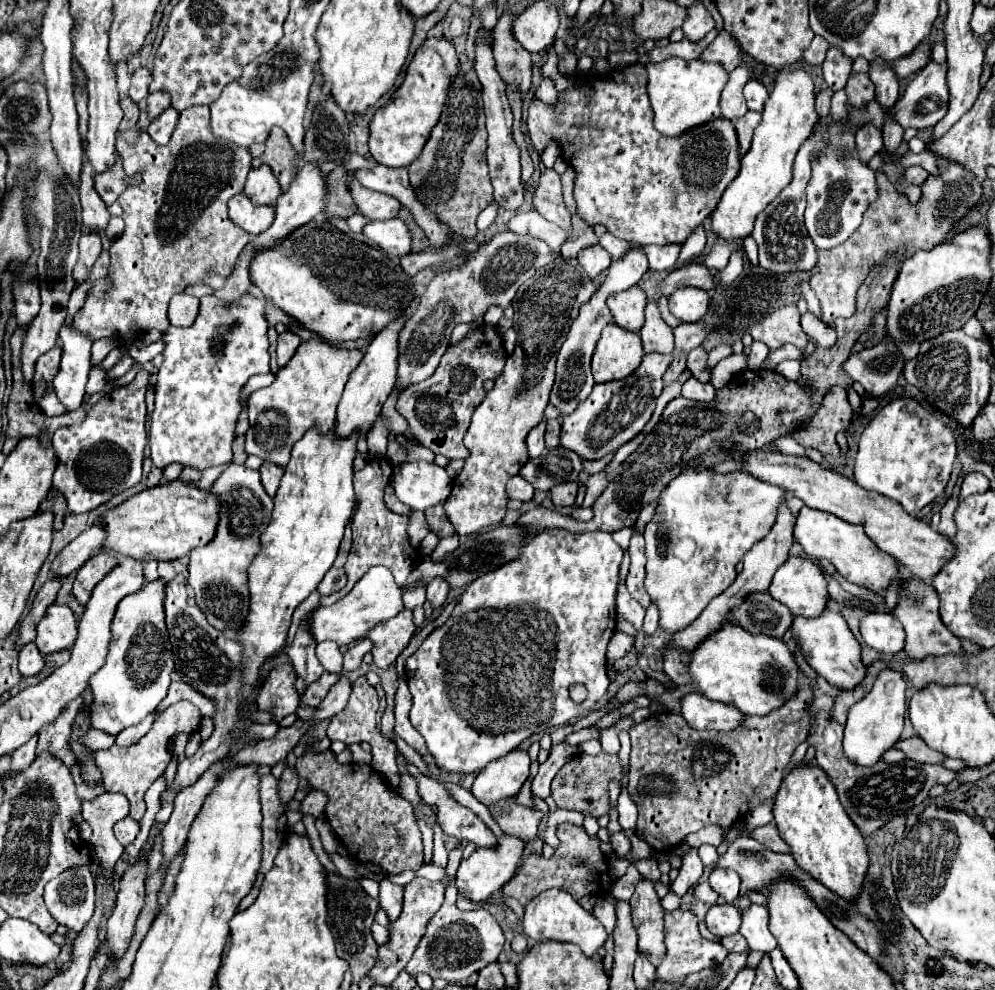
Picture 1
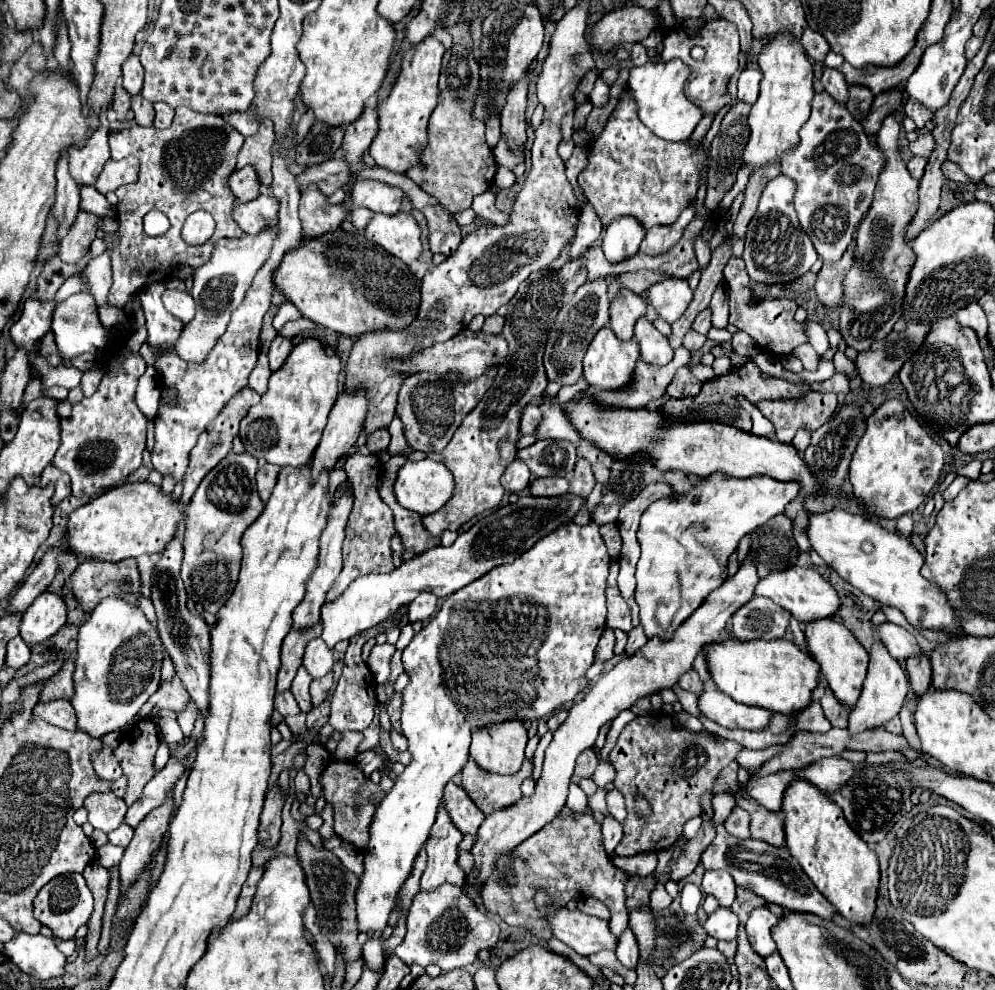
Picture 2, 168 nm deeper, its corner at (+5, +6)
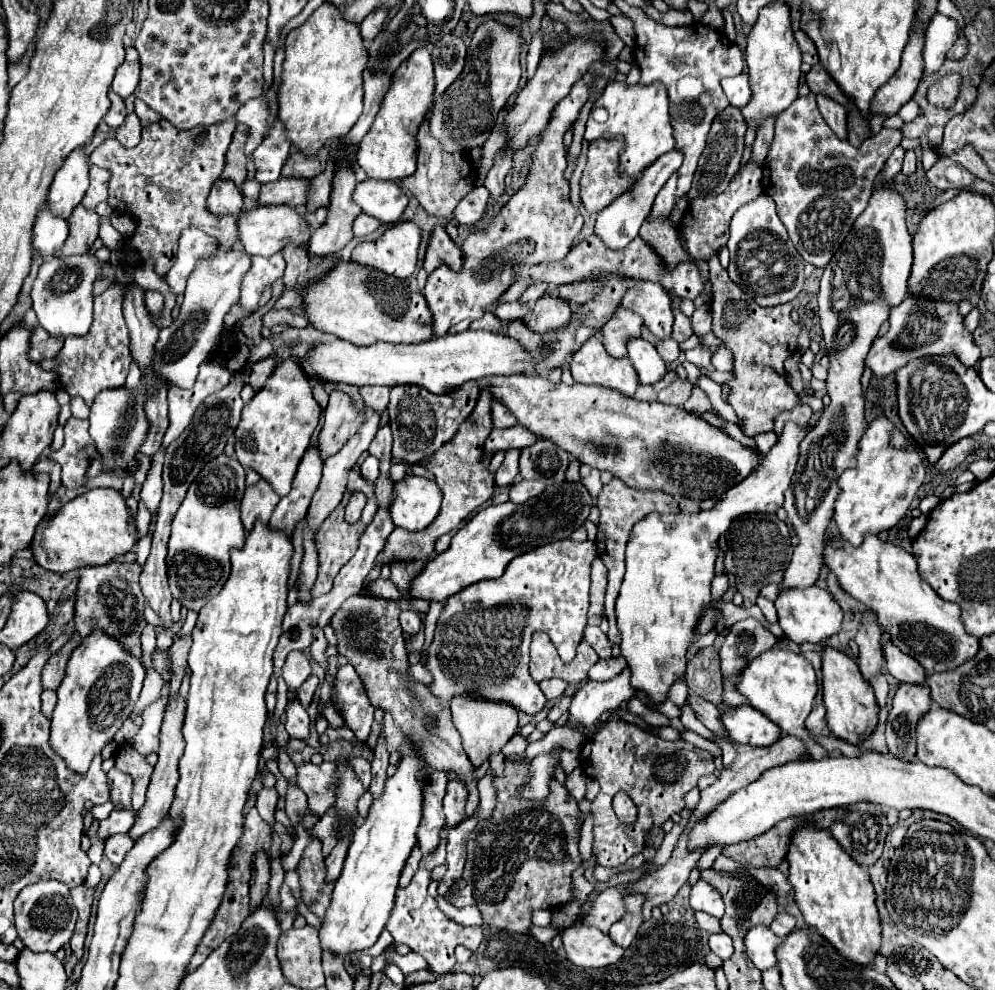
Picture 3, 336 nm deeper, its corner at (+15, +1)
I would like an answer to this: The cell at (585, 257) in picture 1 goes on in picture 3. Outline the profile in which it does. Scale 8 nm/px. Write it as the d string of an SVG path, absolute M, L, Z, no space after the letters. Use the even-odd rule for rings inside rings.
M543 295L537 299L533 313L527 317L527 327L537 333L547 333L547 331L557 331L561 325L567 325L567 321L573 317L569 301L553 295Z

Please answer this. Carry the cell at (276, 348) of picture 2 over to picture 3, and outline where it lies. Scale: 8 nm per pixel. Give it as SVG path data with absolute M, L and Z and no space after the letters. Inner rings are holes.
M267 357L267 359L261 359L261 361L257 361L257 363L251 365L249 383L251 383L251 387L253 387L255 391L259 391L259 389L265 385L267 377L269 377L269 375L273 373L273 369L275 369L275 363L277 363L275 357Z

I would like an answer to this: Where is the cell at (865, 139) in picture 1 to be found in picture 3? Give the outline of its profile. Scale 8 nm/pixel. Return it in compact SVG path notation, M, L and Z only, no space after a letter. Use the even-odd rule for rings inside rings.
M913 27L911 39L901 57L901 67L895 71L891 81L877 91L871 103L873 115L891 117L901 109L901 105L905 105L913 97L921 81L921 49L923 49L923 35L917 35L917 29Z

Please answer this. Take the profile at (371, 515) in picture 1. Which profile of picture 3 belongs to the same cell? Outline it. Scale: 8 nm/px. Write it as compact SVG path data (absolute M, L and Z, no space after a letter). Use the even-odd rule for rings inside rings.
M351 471L351 473L349 473L349 483L347 483L347 487L349 487L349 489L345 490L345 497L343 497L343 503L339 505L339 509L333 511L333 513L329 515L329 519L325 519L325 523L323 523L321 529L317 531L319 575L317 575L317 581L315 581L313 589L311 589L311 595L313 595L313 597L319 597L319 595L327 593L327 591L333 587L333 579L335 579L335 575L337 575L339 569L341 569L341 567L355 555L355 551L357 551L357 547L359 547L359 537L363 535L363 531L367 529L367 525L373 521L373 515L377 513L377 503L373 501L373 487L371 487L371 485L357 473L357 471ZM353 491L361 491L361 493L365 493L365 495L367 495L367 505L365 505L365 509L363 509L361 519L359 519L357 523L349 525L349 523L345 521L344 515L347 501L349 501L349 497L351 497Z

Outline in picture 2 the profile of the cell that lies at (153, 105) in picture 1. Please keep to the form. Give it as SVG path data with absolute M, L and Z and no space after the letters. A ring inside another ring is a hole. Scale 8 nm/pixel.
M141 96L133 98L133 112L135 112L135 122L139 126L151 126L153 124L153 118L155 118L153 104L147 102L145 98L141 98Z

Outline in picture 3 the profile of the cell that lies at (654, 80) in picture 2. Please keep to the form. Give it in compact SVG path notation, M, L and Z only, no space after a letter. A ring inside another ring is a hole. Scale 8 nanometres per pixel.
M611 81L603 95L595 101L587 131L584 133L585 141L595 141L599 137L615 137L623 135L627 149L621 155L621 169L627 175L637 175L643 169L647 169L659 155L675 149L675 137L673 137L673 125L669 115L669 97L663 83L655 81L651 85L629 85L625 81Z

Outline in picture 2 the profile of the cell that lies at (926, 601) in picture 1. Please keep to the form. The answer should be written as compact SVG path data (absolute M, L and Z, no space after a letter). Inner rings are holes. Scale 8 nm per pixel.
M913 656L907 660L907 676L915 696L925 694L931 688L931 664L929 656Z

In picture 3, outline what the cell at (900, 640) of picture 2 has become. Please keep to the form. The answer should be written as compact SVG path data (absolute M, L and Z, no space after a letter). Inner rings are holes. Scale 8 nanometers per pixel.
M867 533L861 547L847 545L847 541L833 541L827 545L823 551L823 565L837 575L845 593L877 615L879 625L891 635L891 641L883 645L883 655L887 671L897 681L923 683L925 671L941 673L957 669L957 665L979 651L979 639L969 635L961 623L959 605L941 599L931 585L917 575L917 561L905 549L881 541L879 535Z

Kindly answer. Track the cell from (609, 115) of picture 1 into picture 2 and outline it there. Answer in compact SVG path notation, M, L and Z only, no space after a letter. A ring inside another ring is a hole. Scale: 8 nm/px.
M623 92L617 108L611 112L607 126L595 140L591 152L589 152L589 164L579 174L579 186L583 188L583 194L587 202L597 210L603 226L607 226L617 216L635 216L641 220L645 228L651 226L663 226L673 224L679 214L695 200L697 194L697 182L699 182L699 170L703 168L705 154L699 148L689 146L687 142L667 142L659 140L637 116L637 104L631 100L627 92Z

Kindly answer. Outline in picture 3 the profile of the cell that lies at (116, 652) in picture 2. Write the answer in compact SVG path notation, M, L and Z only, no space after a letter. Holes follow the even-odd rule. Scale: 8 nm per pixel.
M95 627L71 653L67 675L57 689L57 705L51 719L51 745L69 769L85 773L93 755L99 753L129 717L145 679L145 669L121 641Z

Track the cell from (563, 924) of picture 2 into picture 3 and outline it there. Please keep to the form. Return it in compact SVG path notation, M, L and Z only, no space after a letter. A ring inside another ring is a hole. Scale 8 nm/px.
M575 923L561 933L561 939L567 959L577 967L607 967L623 957L623 949L593 925Z

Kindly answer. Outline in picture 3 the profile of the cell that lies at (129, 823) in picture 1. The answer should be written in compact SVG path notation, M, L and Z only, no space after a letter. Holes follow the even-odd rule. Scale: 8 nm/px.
M113 835L105 841L105 855L109 861L119 865L131 847L133 847L133 841L129 835Z

